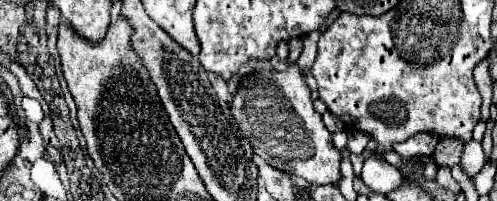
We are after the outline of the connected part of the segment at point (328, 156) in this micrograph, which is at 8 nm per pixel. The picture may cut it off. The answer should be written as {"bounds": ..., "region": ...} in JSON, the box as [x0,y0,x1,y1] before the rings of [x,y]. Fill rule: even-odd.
{"bounds":[230,63,340,185],"region":[[[296,63],[288,65],[284,71],[246,75],[230,101],[230,109],[254,153],[268,165],[288,175],[302,177],[310,185],[338,183],[340,153],[332,145],[332,133],[326,129],[322,115],[312,107],[310,89],[302,81]]]}

